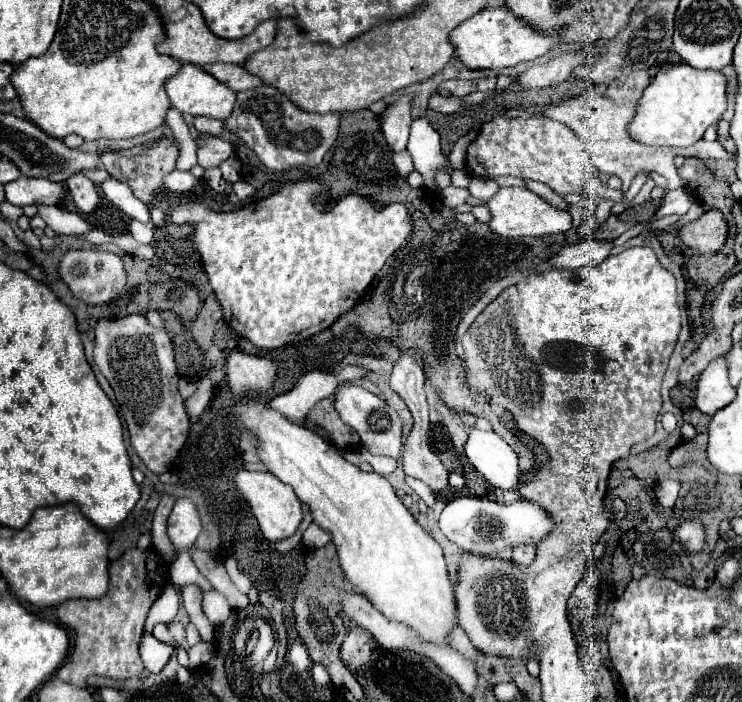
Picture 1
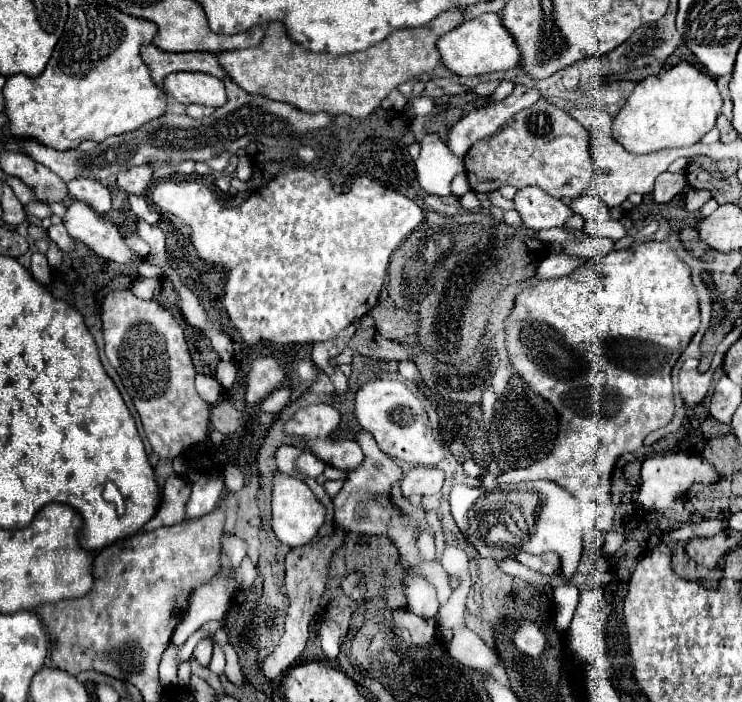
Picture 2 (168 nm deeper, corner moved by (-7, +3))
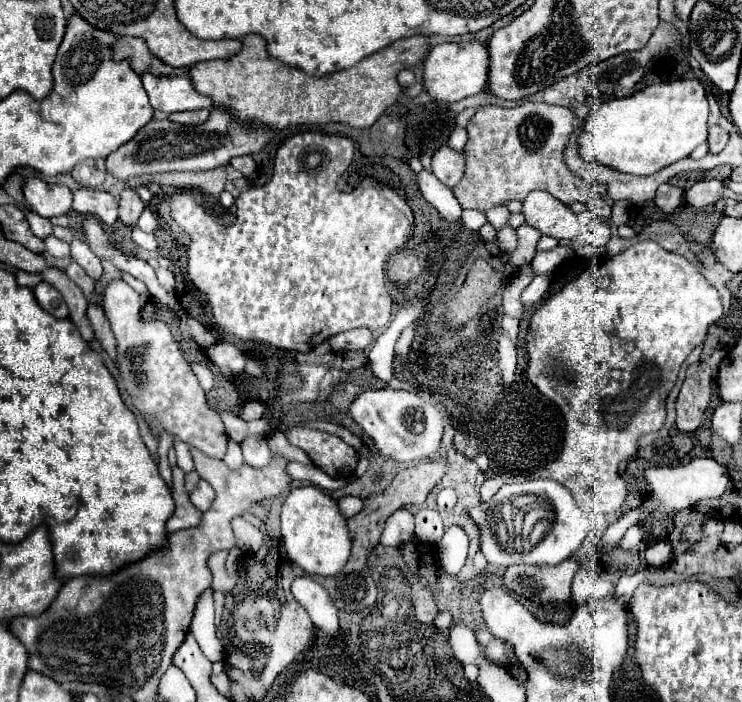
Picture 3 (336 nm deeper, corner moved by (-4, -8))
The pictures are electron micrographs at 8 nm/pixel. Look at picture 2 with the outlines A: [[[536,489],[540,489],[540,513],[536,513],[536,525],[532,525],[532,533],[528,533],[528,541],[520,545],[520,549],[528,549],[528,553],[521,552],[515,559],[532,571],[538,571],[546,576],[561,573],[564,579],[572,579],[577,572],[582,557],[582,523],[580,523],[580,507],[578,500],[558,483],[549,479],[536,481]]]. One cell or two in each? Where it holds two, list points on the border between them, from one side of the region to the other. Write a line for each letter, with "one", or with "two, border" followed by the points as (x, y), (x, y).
A: two, border (528, 553), (555, 552), (560, 558), (560, 572)

